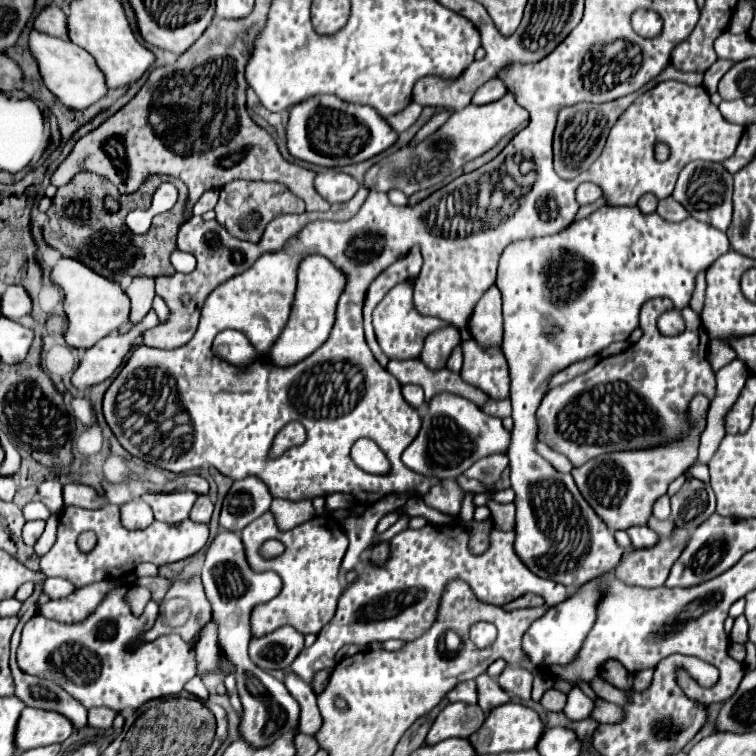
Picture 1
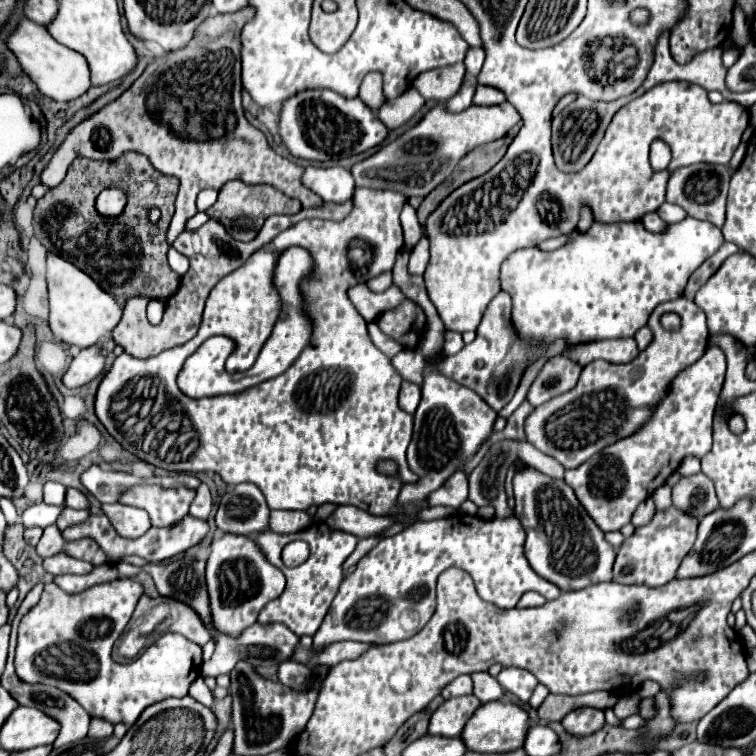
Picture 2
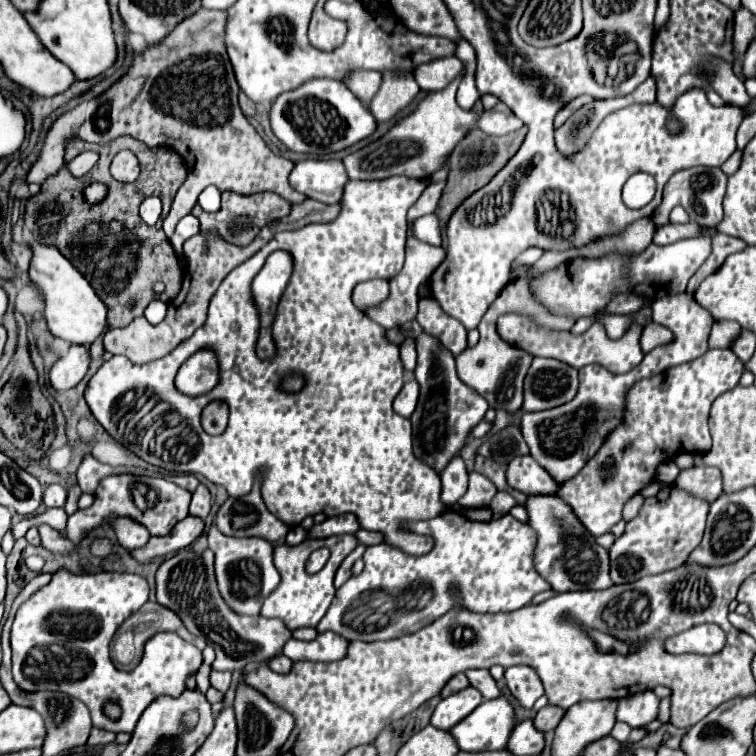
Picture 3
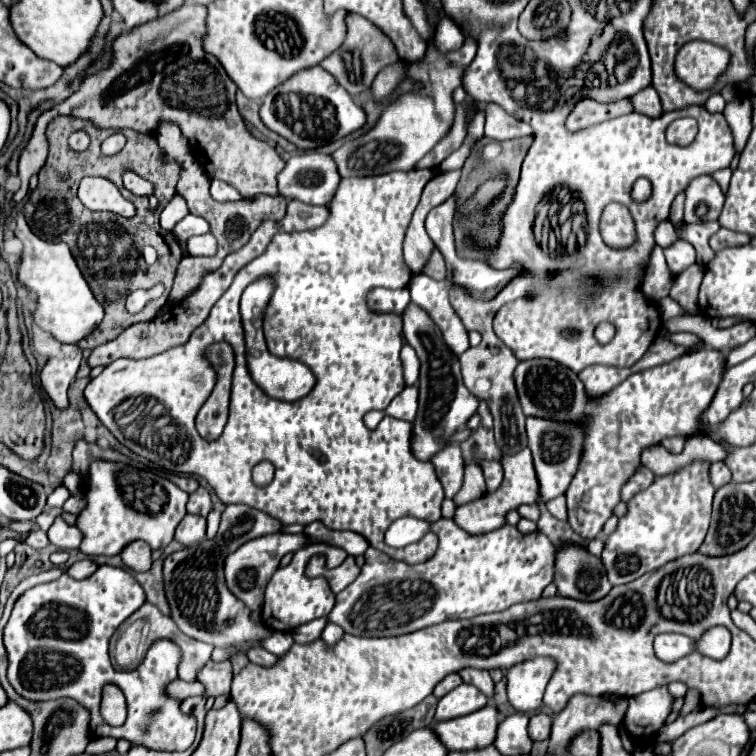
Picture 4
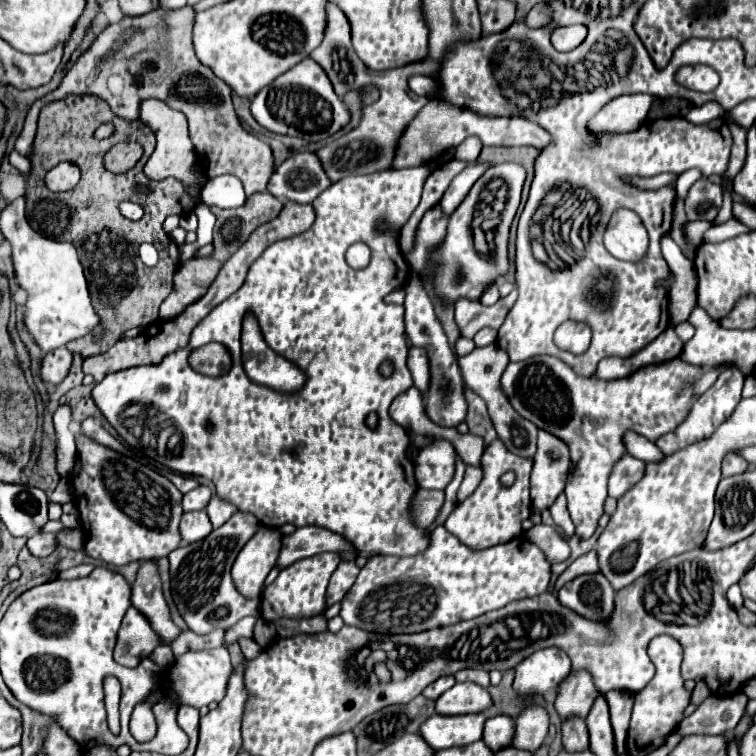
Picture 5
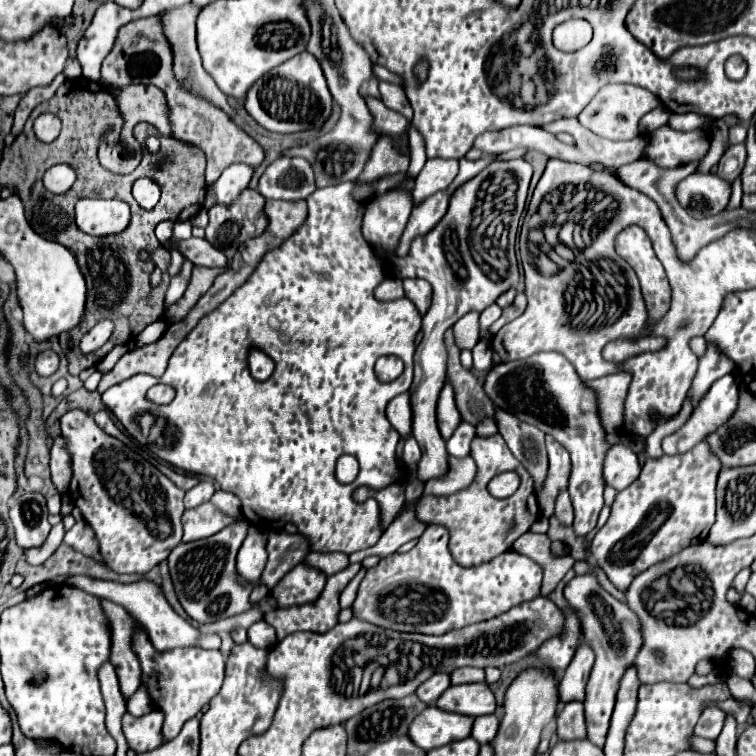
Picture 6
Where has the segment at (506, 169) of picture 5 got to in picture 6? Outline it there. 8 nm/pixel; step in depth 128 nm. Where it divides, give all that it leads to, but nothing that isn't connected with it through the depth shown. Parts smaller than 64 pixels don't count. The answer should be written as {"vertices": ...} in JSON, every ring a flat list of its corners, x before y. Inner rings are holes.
{"vertices":[[522,158,510,160,510,162,496,162,482,170,478,176,468,180,464,186,460,186,452,198,450,198,450,208,440,220,440,224,428,232,428,236,418,236,412,242,412,250,406,258,390,258,388,264,392,266,394,276,398,278,424,278,432,286,432,306,428,314,422,320,422,340,414,352,414,382,410,386,412,394,412,436,418,440,422,448,422,460,418,462,416,478,420,482,428,482,432,478,442,478,448,468,448,450,446,450,446,440,438,432,436,424,436,400,438,394,444,386,446,380,446,346,444,346,444,332,460,320,466,312,482,312,486,306,496,302,496,298,506,292,508,288,516,286,518,282,518,264,514,256,514,242,518,236,518,222,524,210,526,202,526,192,528,184,532,178,532,166,524,162],[496,170,510,170,518,178,518,192,516,192,516,208,512,214,512,222,508,224,508,246,504,250,504,256,500,258,488,258,488,256,474,256,472,246,470,246,470,224,472,224,472,210,476,206,476,190,480,184,494,174]]}

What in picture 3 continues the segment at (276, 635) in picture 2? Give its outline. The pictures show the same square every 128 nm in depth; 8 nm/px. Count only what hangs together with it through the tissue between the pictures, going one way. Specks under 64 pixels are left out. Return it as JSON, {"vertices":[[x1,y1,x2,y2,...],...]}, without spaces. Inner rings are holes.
{"vertices":[[180,550,180,552,176,552,176,556,164,560,156,572,156,598,162,606,172,608,182,618,184,626,192,634,196,634,196,636,204,634,208,638,208,644,216,650,216,660,212,664,214,670,236,672,236,670,244,670,246,666,266,664,268,660,278,656,282,652,284,644,292,638,292,632,280,620,266,620,262,616,238,616,226,606,226,602,222,600,222,596,218,594,218,588,216,588,214,562,212,562,210,552,198,556,192,550]]}

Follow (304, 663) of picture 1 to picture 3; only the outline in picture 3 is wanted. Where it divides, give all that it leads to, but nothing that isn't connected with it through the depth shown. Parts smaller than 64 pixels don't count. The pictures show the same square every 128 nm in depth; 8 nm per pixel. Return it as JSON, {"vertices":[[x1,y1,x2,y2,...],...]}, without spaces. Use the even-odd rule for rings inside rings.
{"vertices":[[448,510,434,518,434,528,428,536,434,540,434,546,422,556,408,556,404,550,386,542,368,546,364,552,364,570,358,576,350,576,336,590,316,630,320,634,326,630,344,634,350,642,392,640,412,634,448,612,452,606,448,596,450,584,464,588,464,606,474,612,518,610,534,594,552,588,532,566,536,546,534,530,510,514,492,518,490,522,472,522]]}

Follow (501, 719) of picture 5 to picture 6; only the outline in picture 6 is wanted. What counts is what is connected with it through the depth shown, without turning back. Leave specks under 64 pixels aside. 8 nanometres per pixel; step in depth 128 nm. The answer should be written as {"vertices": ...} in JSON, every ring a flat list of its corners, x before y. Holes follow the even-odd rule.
{"vertices":[[490,714,490,716,480,716,474,720,474,728,472,728,472,738,476,738,480,744,490,744,496,738,500,720]]}

